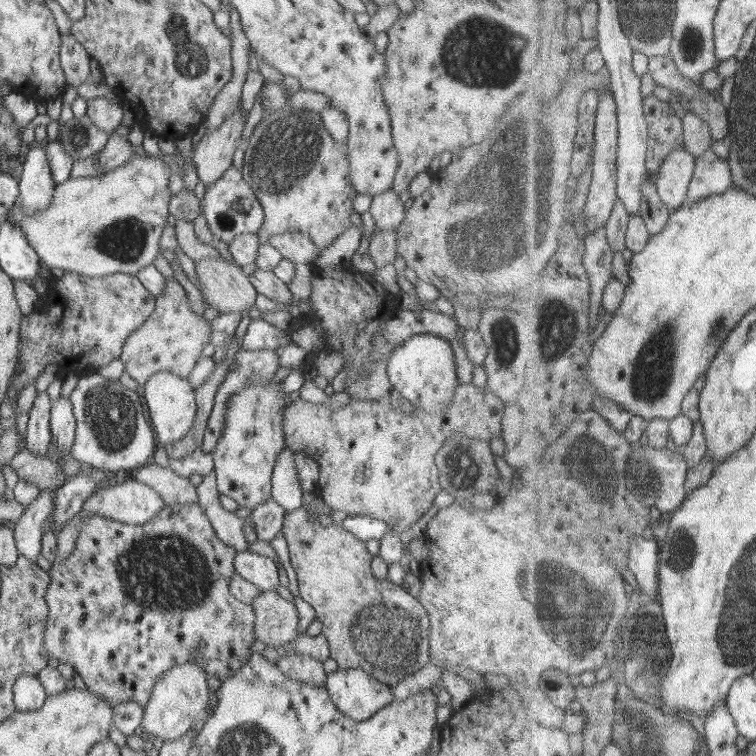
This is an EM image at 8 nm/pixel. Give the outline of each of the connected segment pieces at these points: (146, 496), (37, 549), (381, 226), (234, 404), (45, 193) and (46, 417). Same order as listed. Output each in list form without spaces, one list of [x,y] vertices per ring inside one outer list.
[[[134,480],[115,483],[100,489],[85,501],[84,509],[124,524],[137,525],[150,521],[166,507],[149,486]]]
[[[42,490],[41,496],[26,506],[20,521],[13,526],[13,537],[18,553],[36,563],[41,555],[42,531],[45,520],[54,509],[53,497],[56,491]]]
[[[390,188],[372,197],[369,212],[376,222],[375,232],[395,230],[405,217],[404,202]]]
[[[268,380],[266,383],[252,383],[248,387],[234,393],[228,401],[222,435],[218,438],[213,457],[214,472],[219,494],[226,495],[238,503],[239,507],[254,509],[267,501],[271,496],[271,479],[277,459],[287,446],[285,440],[285,410],[288,406],[286,395],[280,389],[280,380]]]
[[[45,141],[31,145],[22,164],[18,206],[26,213],[42,211],[52,203],[56,184],[46,157]]]
[[[36,393],[28,420],[28,432],[26,435],[26,450],[30,450],[35,456],[46,458],[48,444],[51,442],[51,401],[48,393]]]

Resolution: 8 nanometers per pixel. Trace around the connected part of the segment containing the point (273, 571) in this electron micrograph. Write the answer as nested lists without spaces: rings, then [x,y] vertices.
[[[248,548],[238,551],[234,562],[235,572],[255,584],[262,591],[278,590],[280,580],[278,568],[268,557],[249,552]]]

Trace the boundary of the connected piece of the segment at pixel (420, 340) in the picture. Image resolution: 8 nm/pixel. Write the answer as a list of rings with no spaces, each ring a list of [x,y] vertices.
[[[430,333],[411,335],[402,341],[388,358],[388,378],[392,389],[409,400],[414,407],[426,412],[446,412],[459,385],[456,376],[455,354],[450,340]]]

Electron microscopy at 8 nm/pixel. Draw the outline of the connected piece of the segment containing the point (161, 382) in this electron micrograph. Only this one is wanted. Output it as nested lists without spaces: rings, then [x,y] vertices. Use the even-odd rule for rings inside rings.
[[[162,371],[154,373],[142,386],[143,400],[146,400],[158,444],[168,447],[169,444],[187,436],[193,426],[197,409],[196,392],[188,379],[170,371]]]

